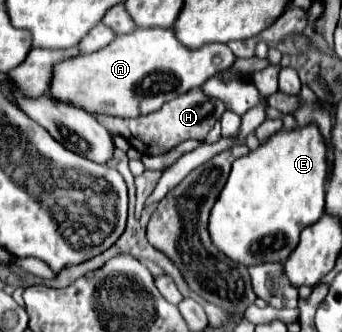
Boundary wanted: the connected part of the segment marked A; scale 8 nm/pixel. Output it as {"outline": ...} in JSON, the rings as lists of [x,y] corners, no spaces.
{"outline":[[[174,27],[136,29],[134,33],[118,35],[108,47],[104,47],[100,51],[94,51],[88,55],[78,55],[78,57],[58,63],[54,67],[52,89],[48,91],[48,95],[52,95],[54,99],[60,99],[60,101],[72,101],[72,103],[80,105],[82,109],[94,111],[100,115],[140,117],[140,115],[148,115],[148,113],[160,109],[166,101],[204,85],[210,77],[226,71],[234,61],[236,61],[236,57],[228,45],[210,43],[210,45],[202,45],[202,49],[186,49],[178,41]]]}

